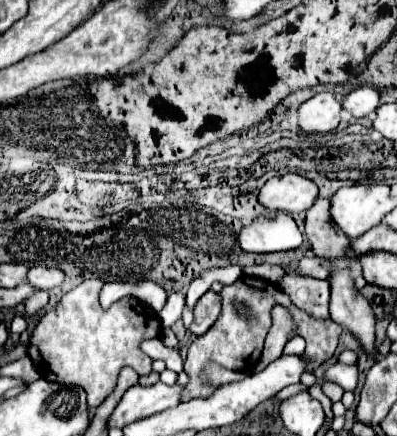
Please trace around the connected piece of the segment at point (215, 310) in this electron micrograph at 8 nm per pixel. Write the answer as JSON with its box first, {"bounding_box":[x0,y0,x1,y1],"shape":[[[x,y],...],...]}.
{"bounding_box":[188,291,220,335],"shape":[[[206,291],[194,307],[194,321],[188,329],[194,335],[202,335],[214,325],[218,315],[220,315],[220,295],[214,291]]]}

